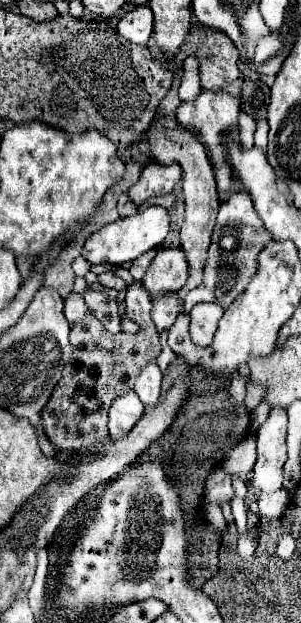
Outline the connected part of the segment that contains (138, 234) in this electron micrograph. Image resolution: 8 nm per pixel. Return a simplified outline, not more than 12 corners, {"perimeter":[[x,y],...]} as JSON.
{"perimeter":[[147,207],[87,237],[83,257],[123,265],[155,249],[169,213]]}

